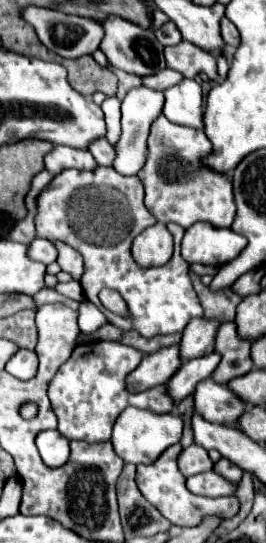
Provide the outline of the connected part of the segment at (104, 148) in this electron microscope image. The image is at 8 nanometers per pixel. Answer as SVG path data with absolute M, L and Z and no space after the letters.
M100 138L100 142L96 142L96 146L90 146L90 152L96 158L98 166L112 166L112 162L116 158L116 150L110 146L110 142L106 138Z

